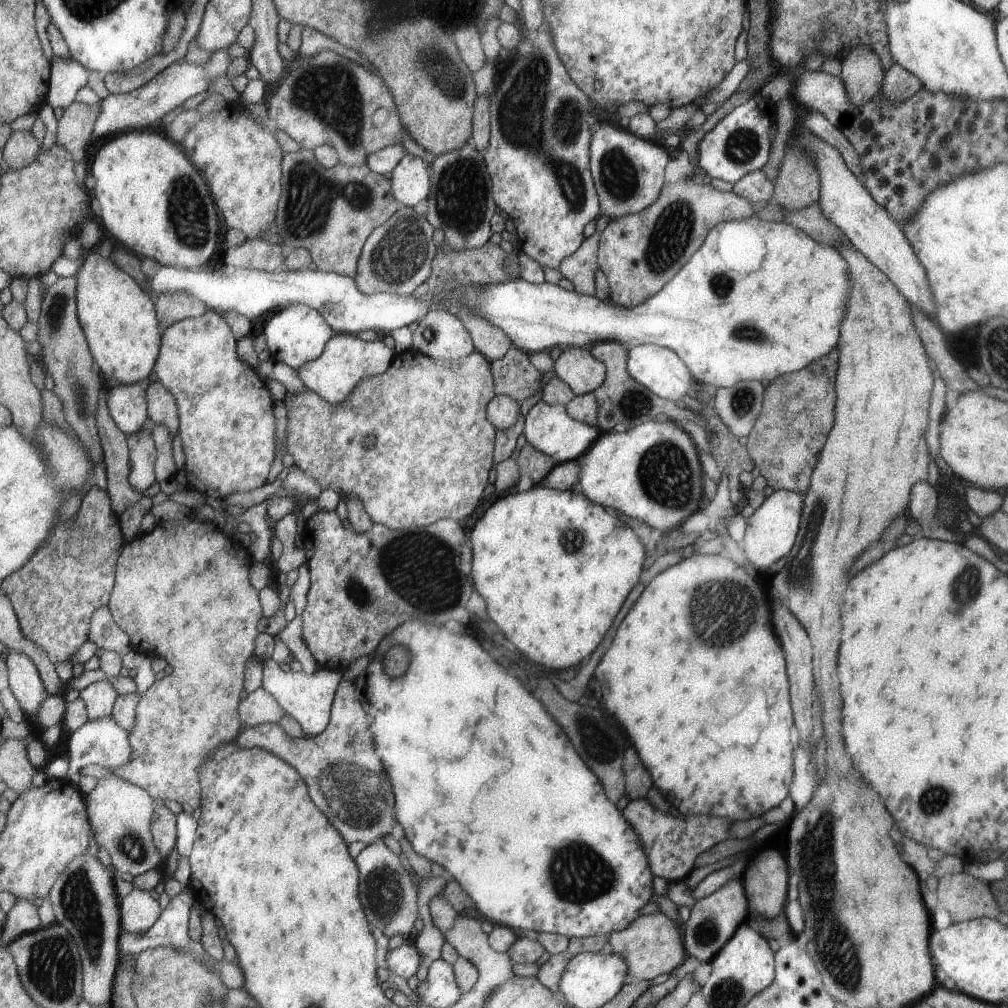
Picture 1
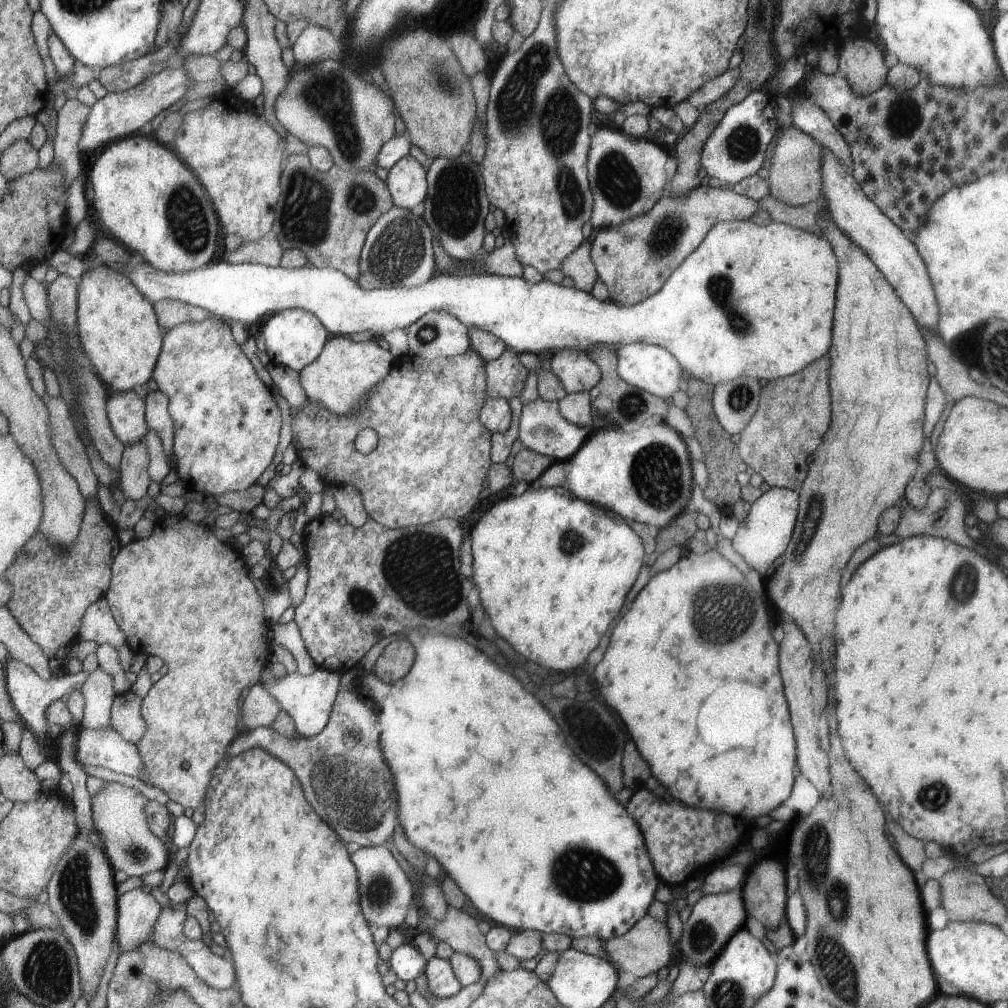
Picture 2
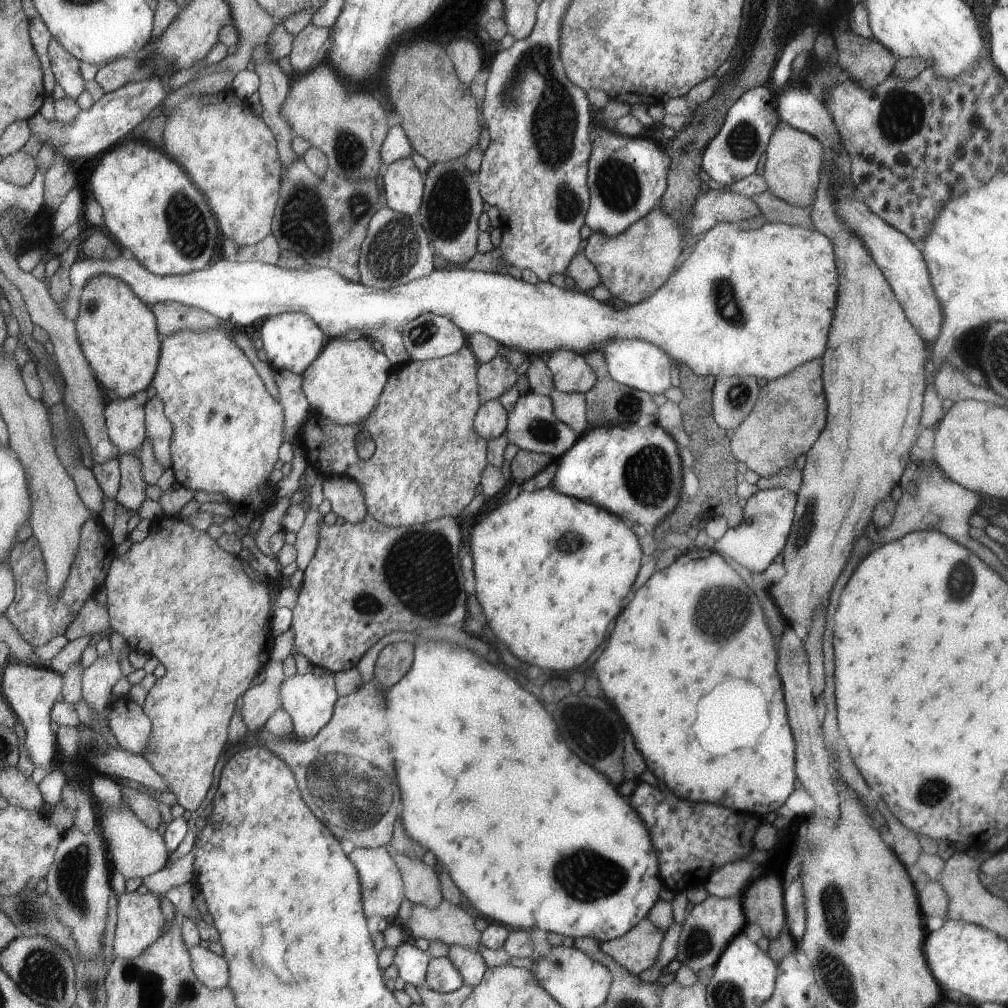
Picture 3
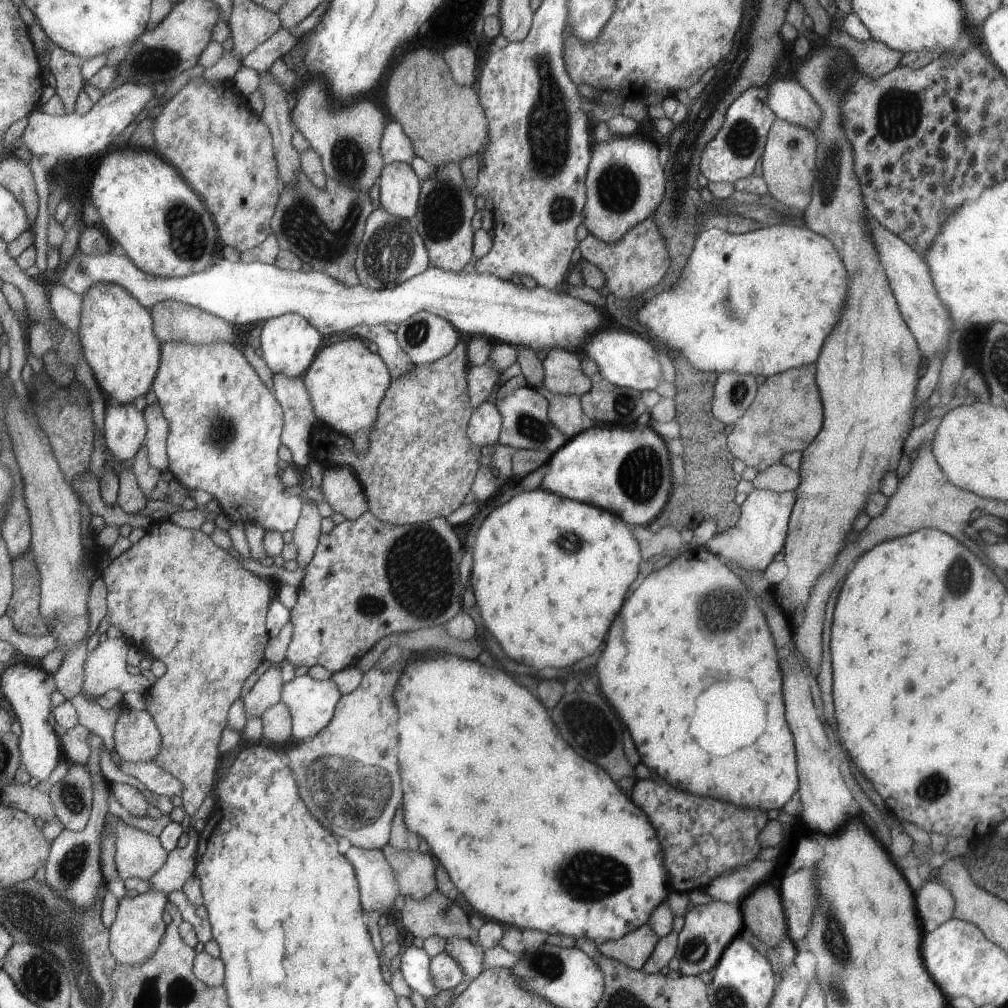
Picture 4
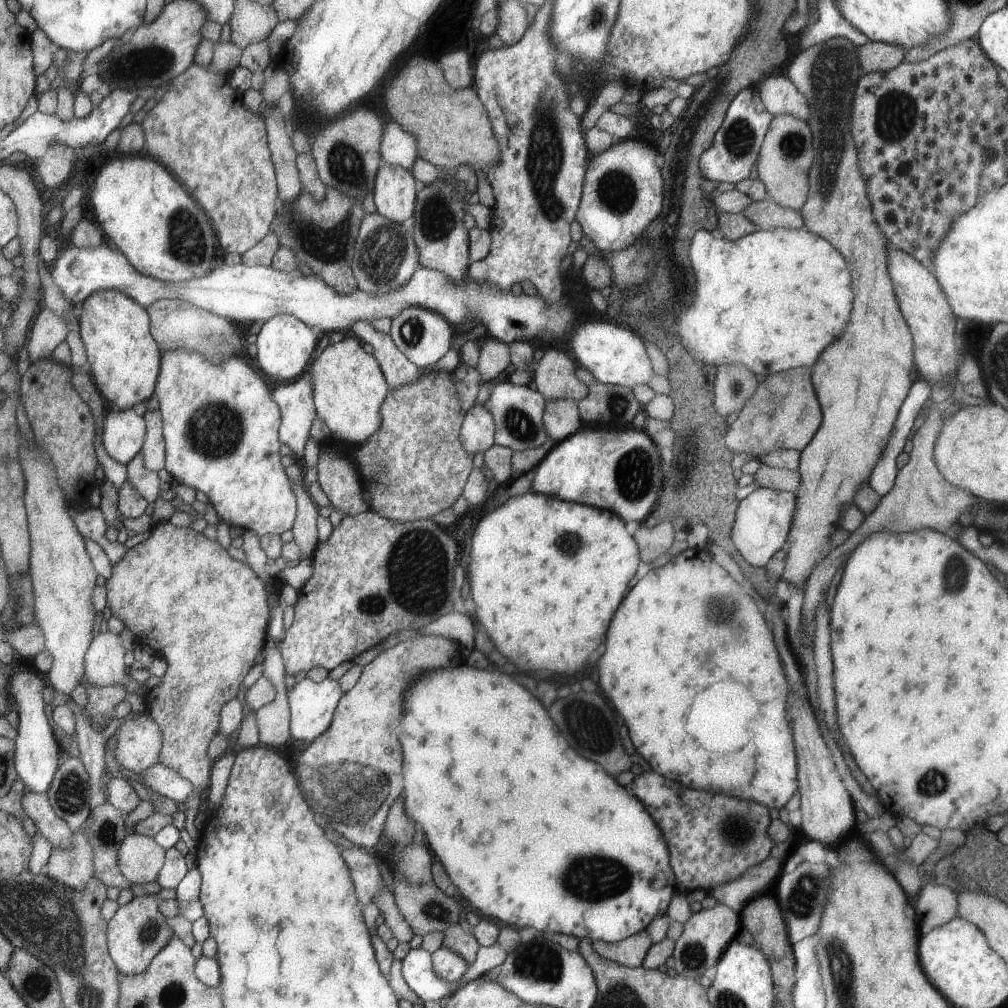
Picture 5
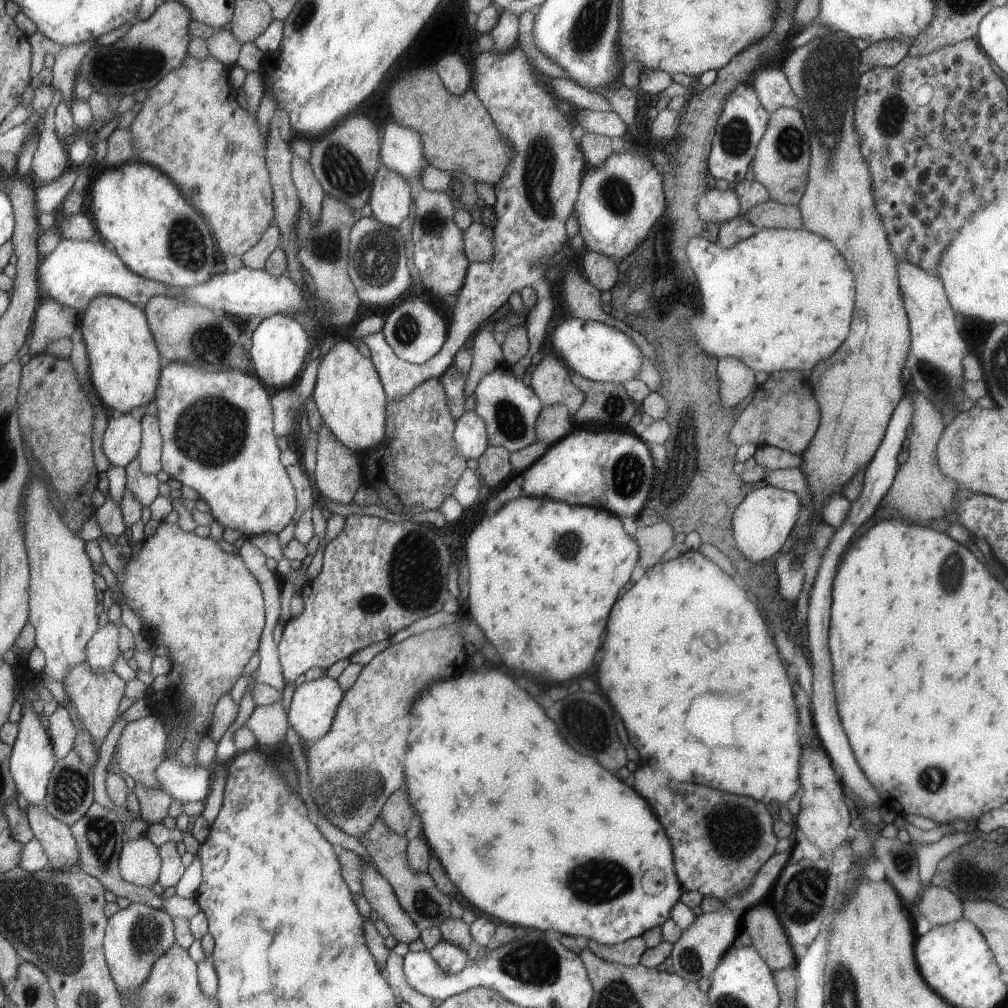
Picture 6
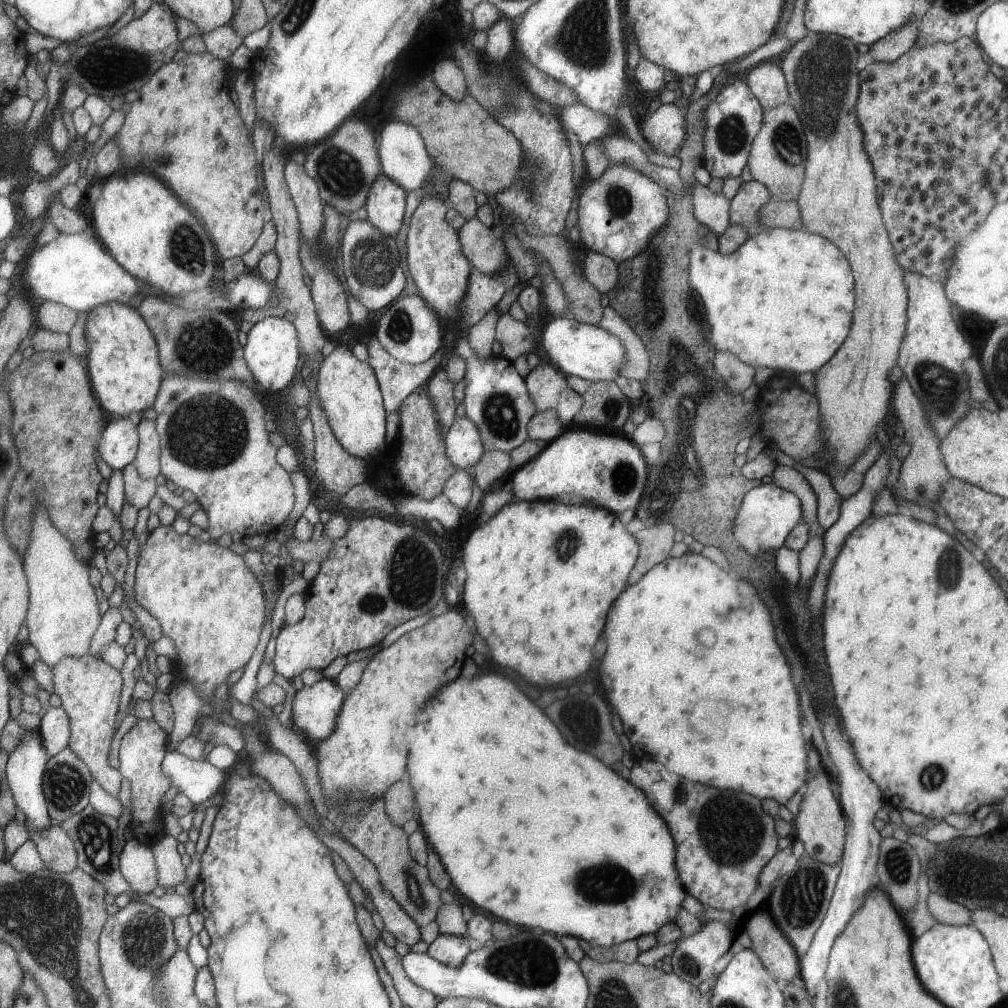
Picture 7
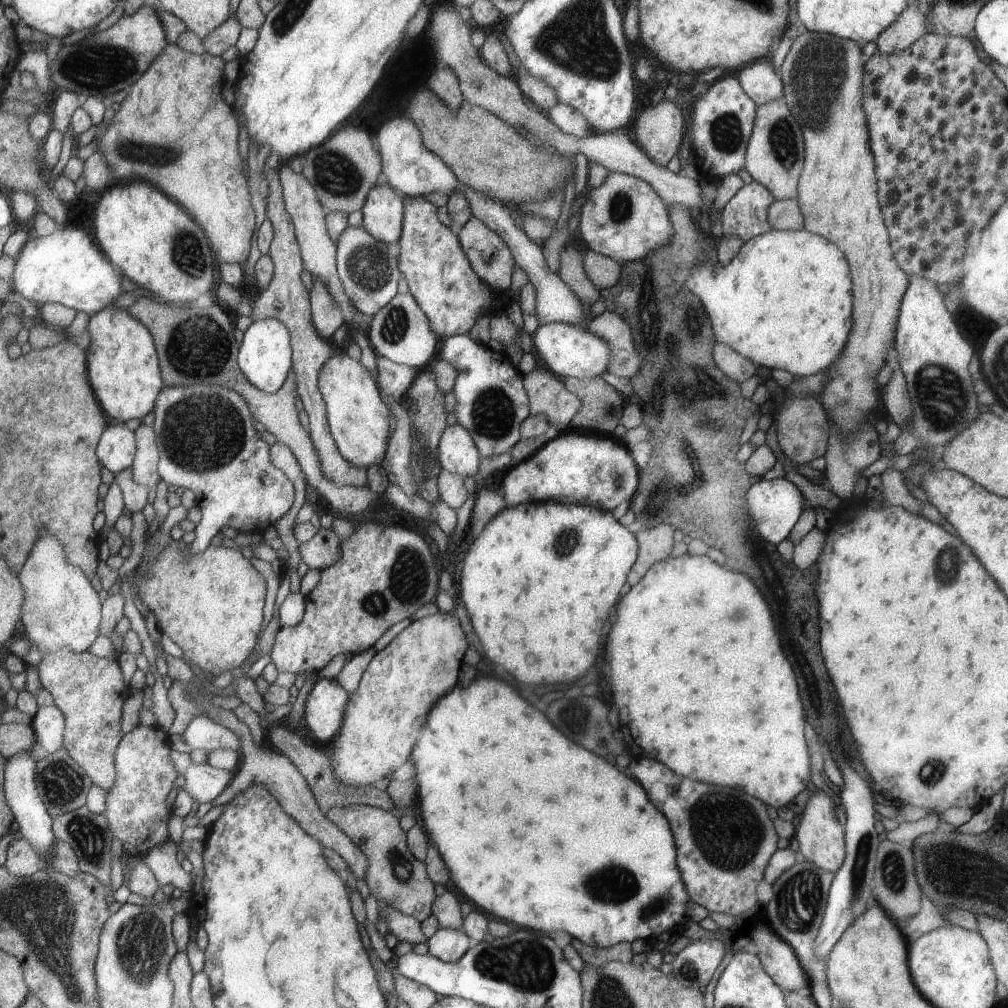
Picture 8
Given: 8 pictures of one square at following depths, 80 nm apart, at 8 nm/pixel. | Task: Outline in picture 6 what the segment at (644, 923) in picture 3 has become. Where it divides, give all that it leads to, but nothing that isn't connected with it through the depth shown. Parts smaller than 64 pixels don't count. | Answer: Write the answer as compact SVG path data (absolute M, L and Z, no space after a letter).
M641 935L612 945L602 945L594 940L588 939L586 946L600 959L608 963L619 963L625 966L635 966L639 963L643 952L647 950Z

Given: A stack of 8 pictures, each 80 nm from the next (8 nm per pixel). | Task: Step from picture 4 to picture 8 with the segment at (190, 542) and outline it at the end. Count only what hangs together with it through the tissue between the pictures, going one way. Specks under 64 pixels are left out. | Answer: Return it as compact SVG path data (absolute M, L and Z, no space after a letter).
M171 539L150 566L150 578L146 577L146 568L143 567L136 571L135 582L141 601L158 617L161 633L165 633L181 648L187 663L199 667L201 671L210 672L213 677L223 674L225 670L233 671L245 663L257 646L263 626L267 582L241 551L223 545L209 545L207 550L185 559L180 557L179 541Z

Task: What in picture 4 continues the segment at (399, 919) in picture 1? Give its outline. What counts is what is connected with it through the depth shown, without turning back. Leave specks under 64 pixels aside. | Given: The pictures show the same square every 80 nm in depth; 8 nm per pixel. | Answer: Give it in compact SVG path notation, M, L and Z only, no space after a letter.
M350 846L343 855L353 867L361 908L368 913L387 913L398 894L398 882L382 849Z

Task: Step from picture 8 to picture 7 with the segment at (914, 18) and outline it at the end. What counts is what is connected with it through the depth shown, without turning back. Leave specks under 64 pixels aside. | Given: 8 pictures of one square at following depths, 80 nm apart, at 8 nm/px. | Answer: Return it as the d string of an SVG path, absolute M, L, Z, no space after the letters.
M908 21L901 29L890 32L881 39L869 45L869 58L880 63L896 61L916 42L917 25L919 21Z

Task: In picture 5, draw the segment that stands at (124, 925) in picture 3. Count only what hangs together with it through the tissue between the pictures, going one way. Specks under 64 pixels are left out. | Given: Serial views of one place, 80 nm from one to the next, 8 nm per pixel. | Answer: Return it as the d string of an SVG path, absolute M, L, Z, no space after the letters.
M161 888L157 893L136 895L126 905L119 906L108 922L108 947L118 964L120 974L138 975L145 972L155 956L169 944L175 934L173 927L167 924L163 912L159 910L159 901L175 898L175 888Z

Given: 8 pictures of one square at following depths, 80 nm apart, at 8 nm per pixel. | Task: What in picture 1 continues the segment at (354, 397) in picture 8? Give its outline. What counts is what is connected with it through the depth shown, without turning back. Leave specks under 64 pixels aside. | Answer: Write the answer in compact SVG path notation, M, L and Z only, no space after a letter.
M334 333L326 343L323 354L297 370L307 389L319 393L323 400L336 405L350 394L361 379L386 371L393 362L394 355L395 352L387 348L382 340L364 341L351 333Z

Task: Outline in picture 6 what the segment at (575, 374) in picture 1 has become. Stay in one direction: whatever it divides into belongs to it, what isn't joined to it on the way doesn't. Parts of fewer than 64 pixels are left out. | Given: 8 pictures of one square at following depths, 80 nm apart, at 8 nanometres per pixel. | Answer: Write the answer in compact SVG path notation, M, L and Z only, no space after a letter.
M555 354L544 355L530 374L531 388L542 406L564 404L573 416L581 406L585 393L572 381L570 369Z

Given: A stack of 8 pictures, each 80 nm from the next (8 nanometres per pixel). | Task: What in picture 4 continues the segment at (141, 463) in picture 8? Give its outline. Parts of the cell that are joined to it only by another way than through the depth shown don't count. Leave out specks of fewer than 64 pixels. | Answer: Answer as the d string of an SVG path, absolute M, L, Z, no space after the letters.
M159 402L146 405L144 412L148 422L145 445L151 464L160 471L169 471L168 436L170 435L170 422Z

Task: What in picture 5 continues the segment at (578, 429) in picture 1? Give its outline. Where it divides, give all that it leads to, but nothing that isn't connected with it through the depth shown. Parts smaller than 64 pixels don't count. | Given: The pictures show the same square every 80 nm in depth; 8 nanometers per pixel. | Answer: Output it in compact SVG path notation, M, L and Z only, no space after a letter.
M507 379L498 382L483 406L494 418L494 445L510 448L514 452L541 447L548 440L543 422L546 400L540 392L531 390L527 385L513 386Z

